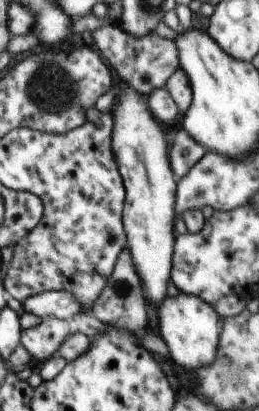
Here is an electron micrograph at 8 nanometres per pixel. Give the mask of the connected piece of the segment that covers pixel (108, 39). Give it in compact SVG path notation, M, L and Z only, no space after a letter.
M112 23L108 27L96 29L90 35L94 39L94 45L98 47L98 55L102 57L102 61L110 69L114 69L118 79L122 79L120 83L126 85L126 87L136 89L146 99L150 97L152 91L162 89L166 85L166 81L170 79L170 75L180 67L180 57L178 57L176 43L168 41L168 39L160 39L156 33L150 33L144 39L136 39L136 37L128 35L126 31L122 31L118 23Z

